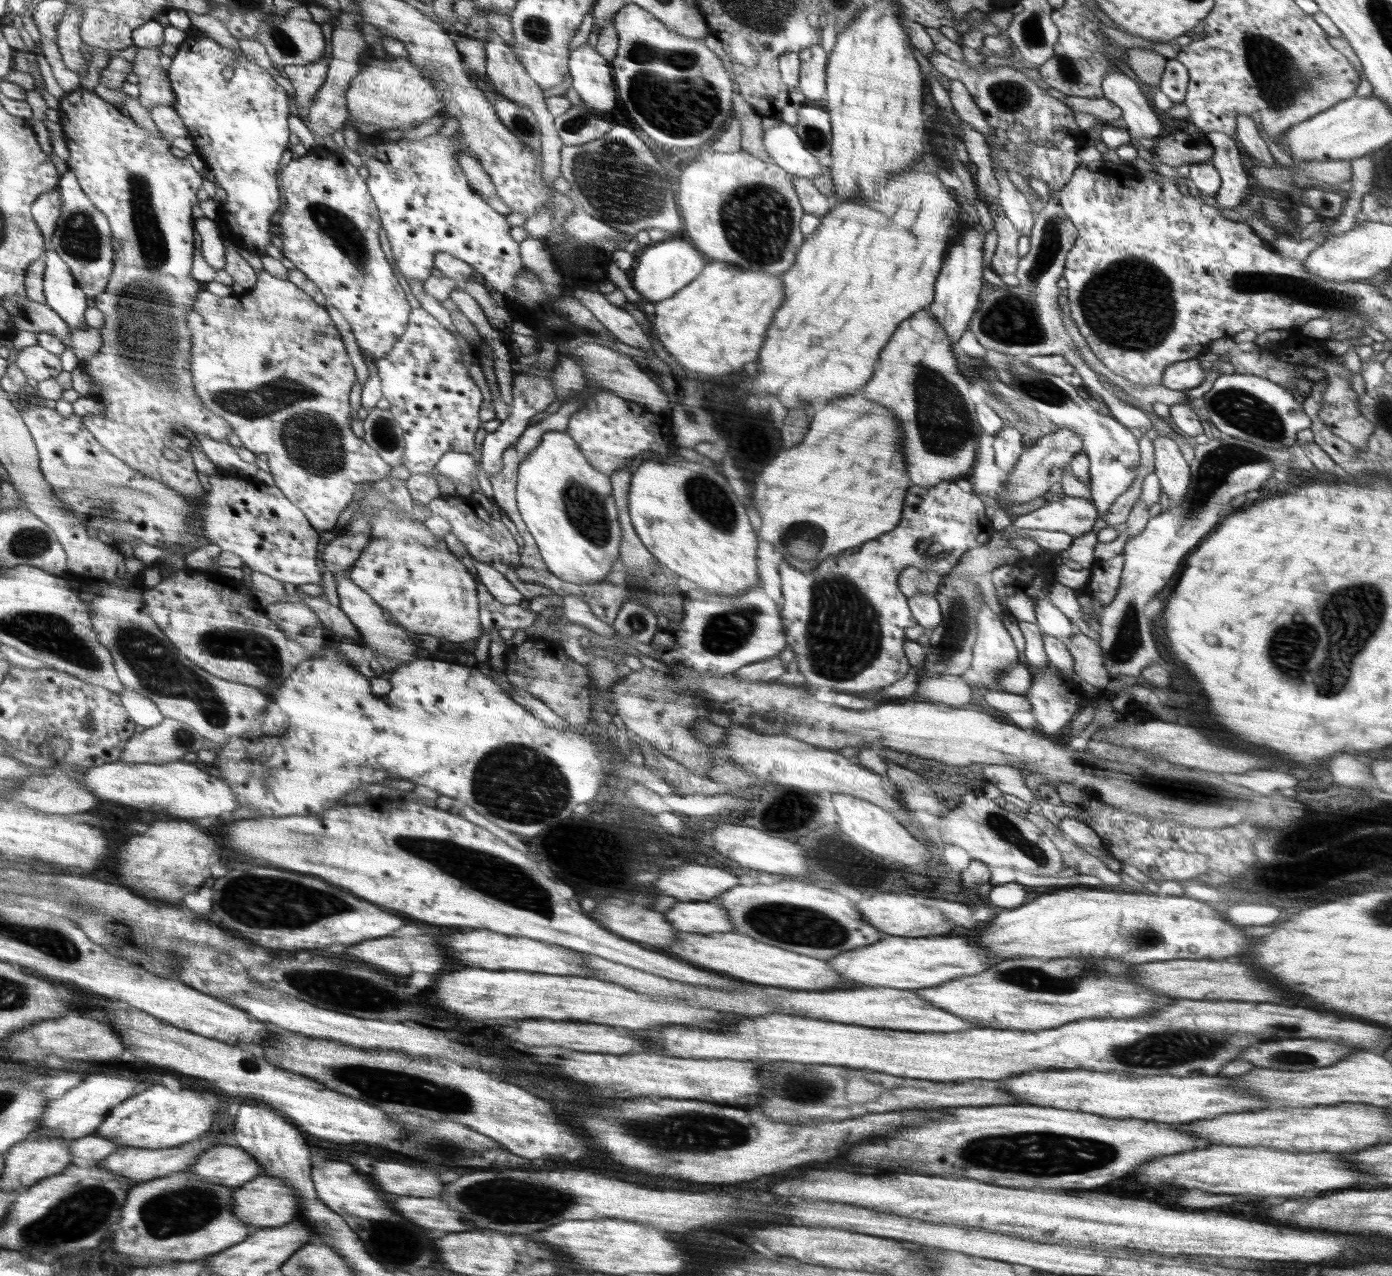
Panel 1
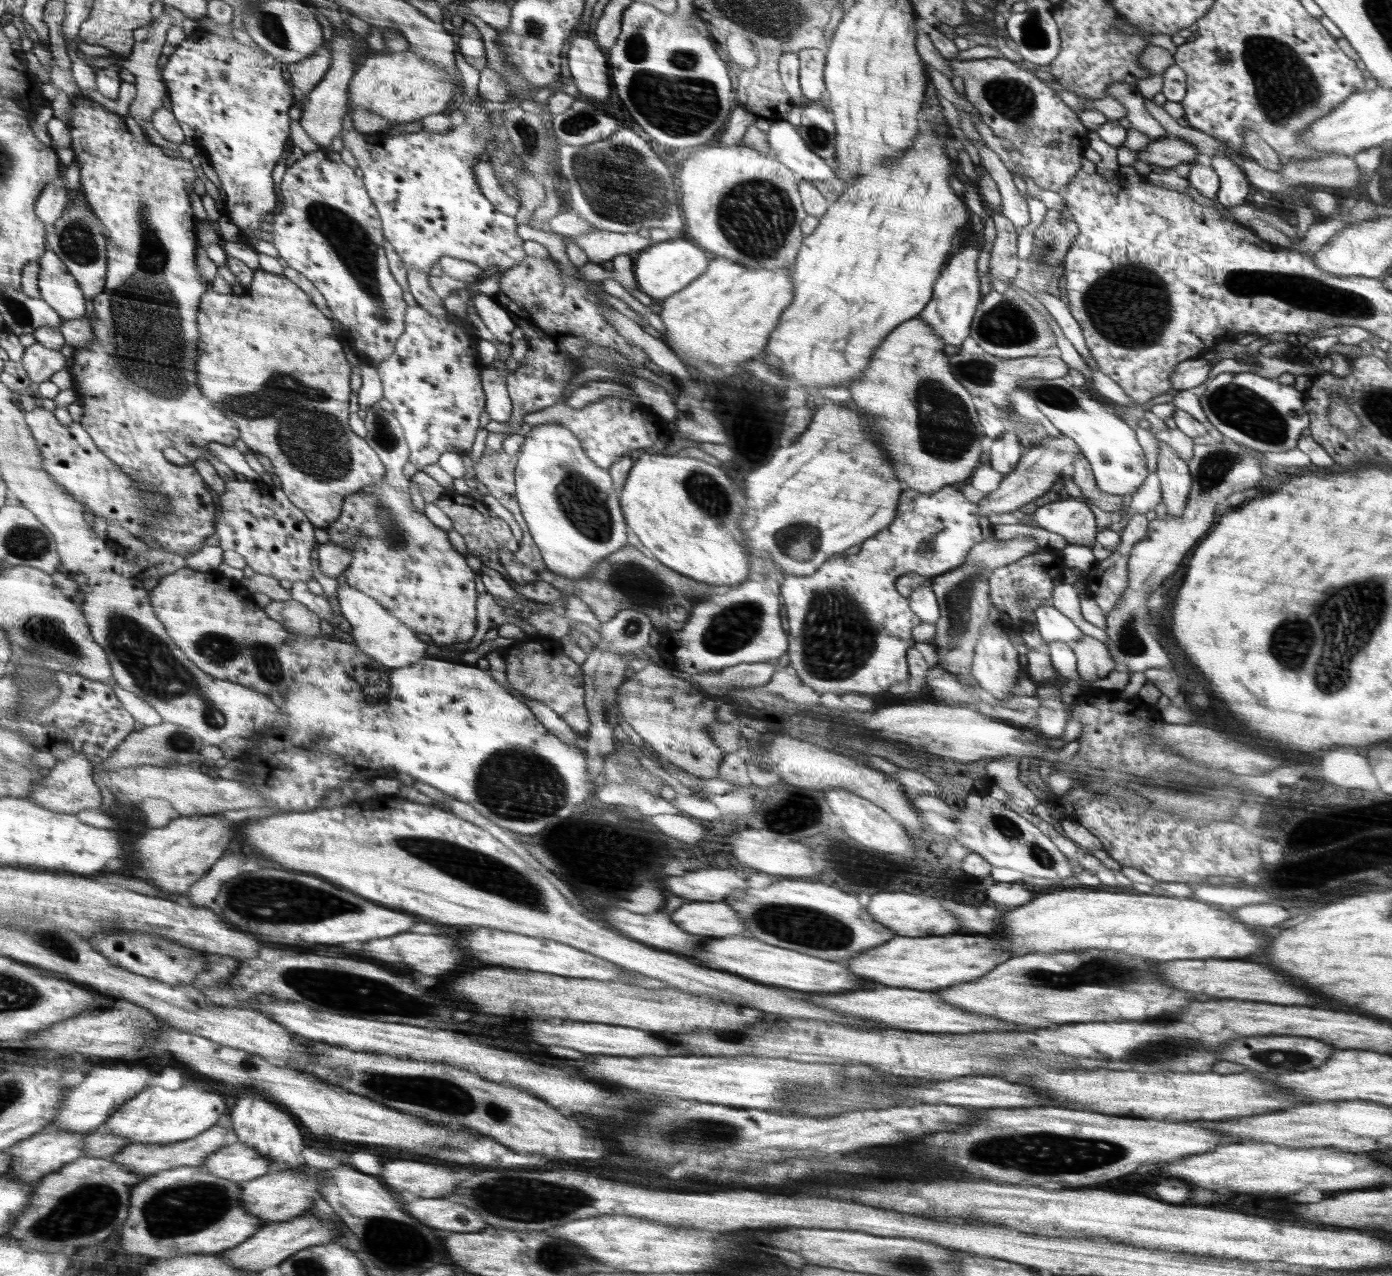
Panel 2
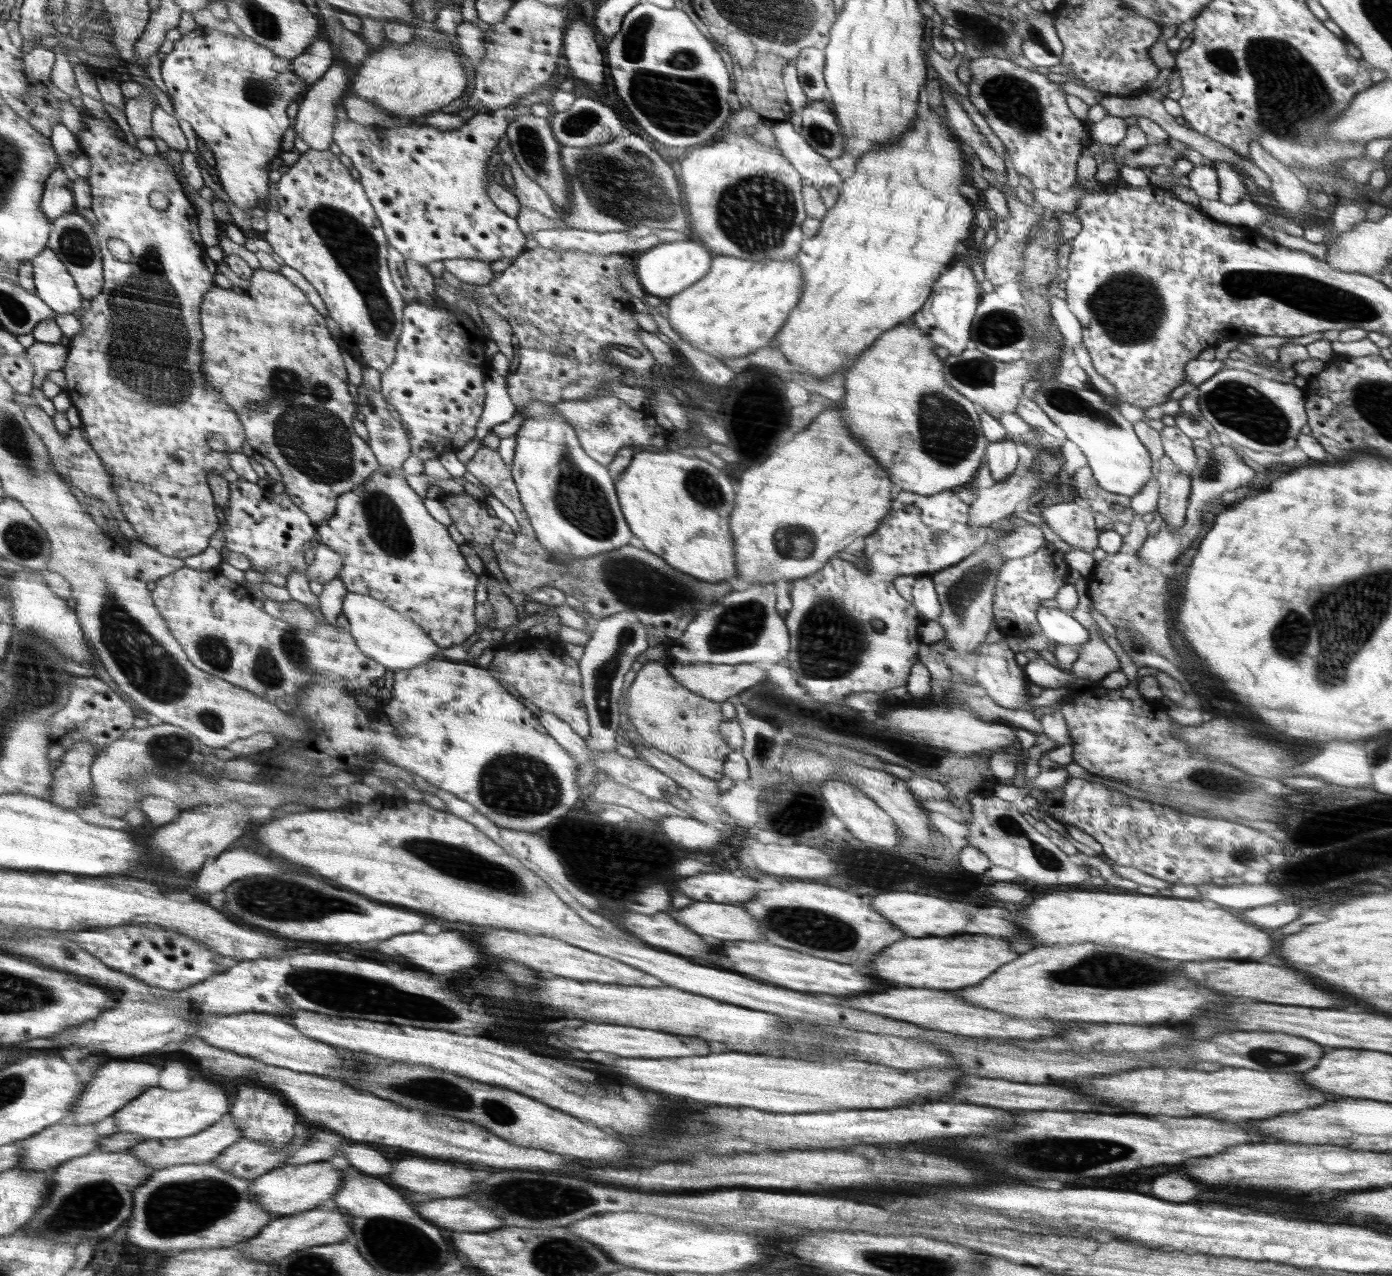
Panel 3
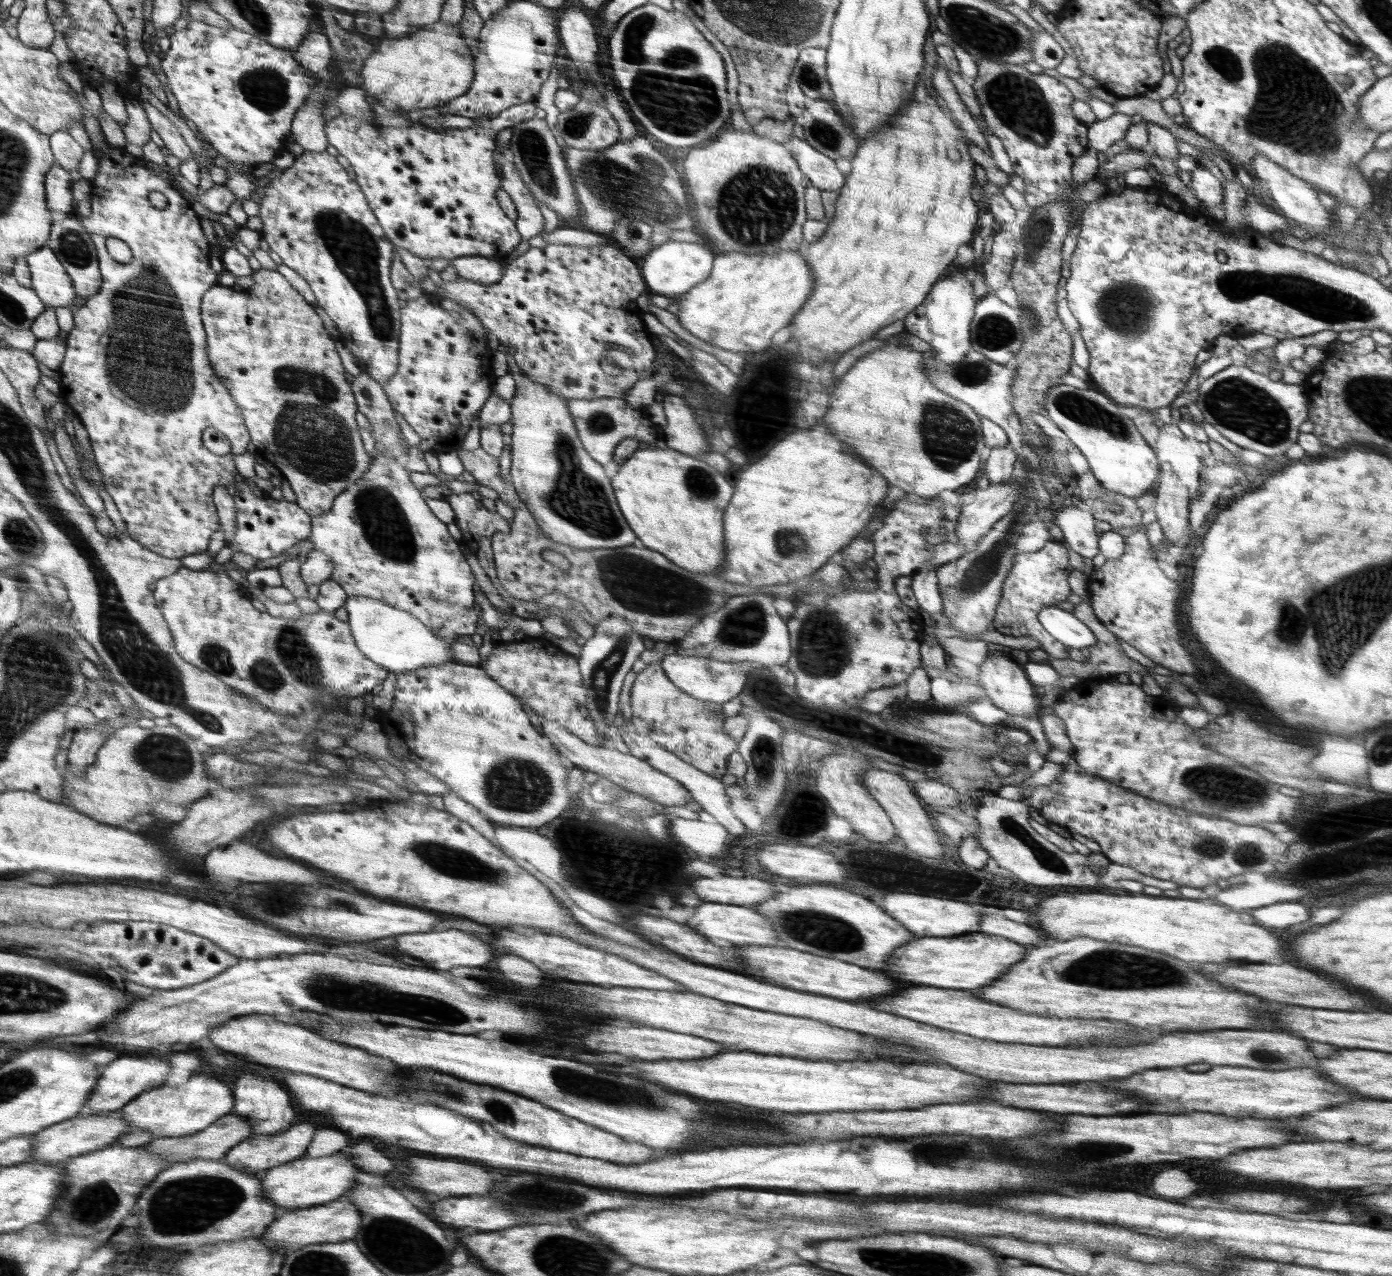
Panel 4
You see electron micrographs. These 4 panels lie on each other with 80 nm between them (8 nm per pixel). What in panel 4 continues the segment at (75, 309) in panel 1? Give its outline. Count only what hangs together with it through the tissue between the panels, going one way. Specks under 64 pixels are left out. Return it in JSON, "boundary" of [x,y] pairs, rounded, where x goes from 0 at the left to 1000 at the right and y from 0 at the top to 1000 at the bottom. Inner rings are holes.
{"boundary":[[[37,194],[26,195],[18,201],[22,211],[22,225],[33,240],[52,241],[55,232],[52,221]]]}

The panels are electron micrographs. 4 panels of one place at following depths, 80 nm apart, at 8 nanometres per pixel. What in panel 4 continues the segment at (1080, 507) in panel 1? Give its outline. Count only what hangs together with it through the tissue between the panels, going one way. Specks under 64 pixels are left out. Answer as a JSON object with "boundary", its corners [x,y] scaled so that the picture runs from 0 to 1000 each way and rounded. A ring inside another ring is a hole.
{"boundary":[[[764,397],[757,402],[757,411],[763,415],[764,426],[776,434],[784,438],[790,433],[790,419],[787,418],[787,404],[775,397]]]}

